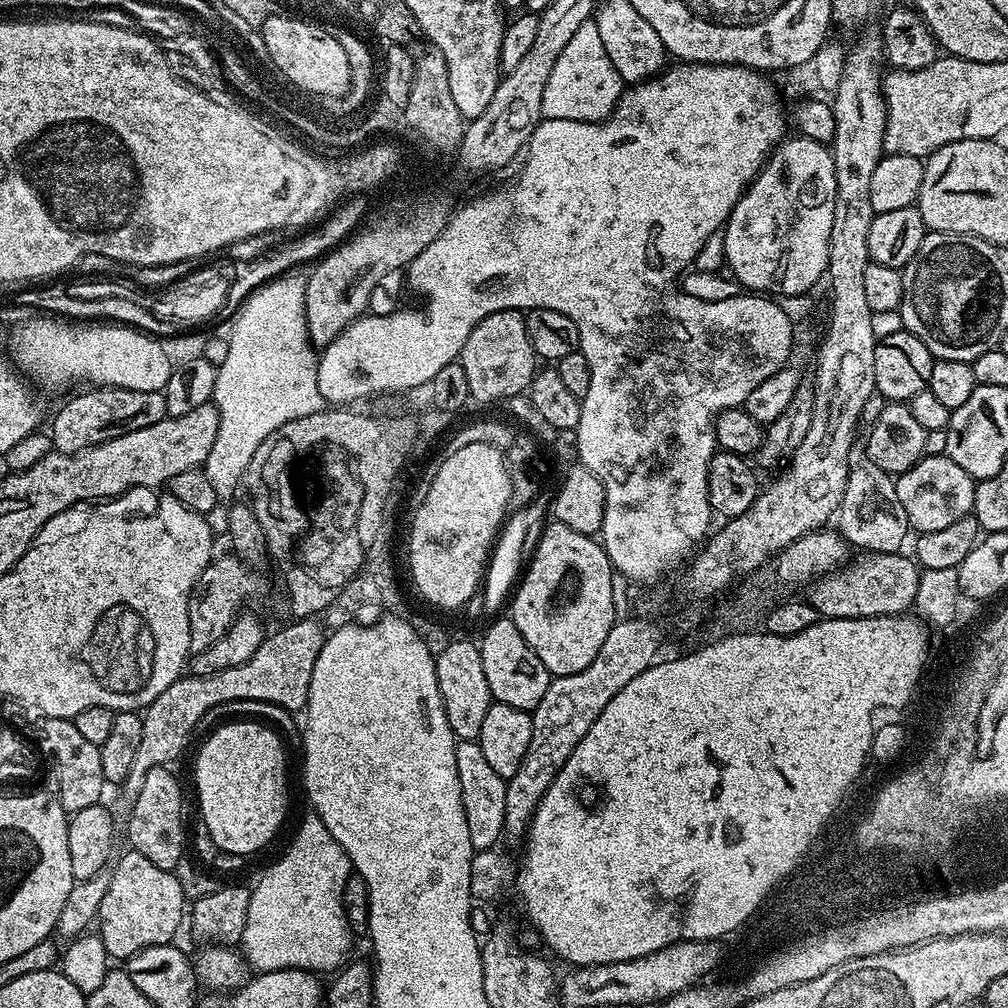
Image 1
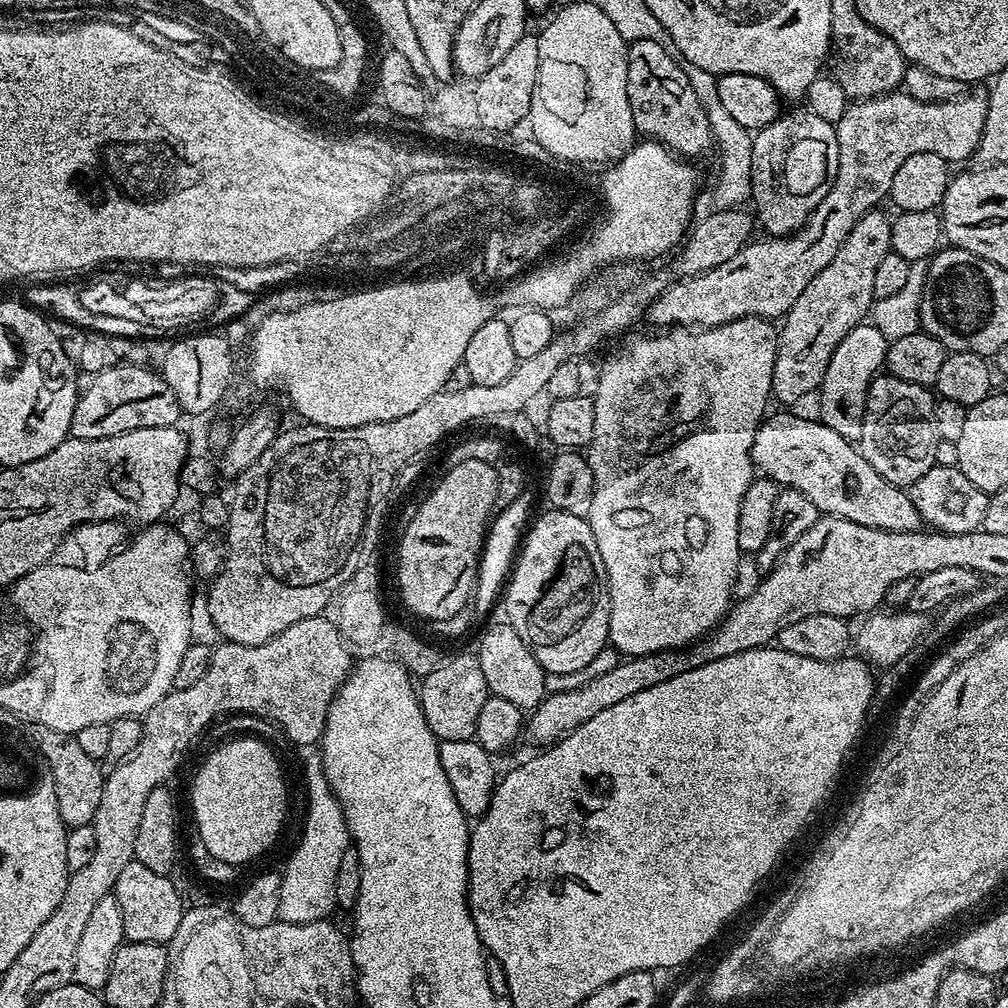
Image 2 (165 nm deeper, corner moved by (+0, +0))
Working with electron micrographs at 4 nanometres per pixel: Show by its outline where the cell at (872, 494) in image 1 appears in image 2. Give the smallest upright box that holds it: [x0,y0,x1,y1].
[822,324,889,444]

